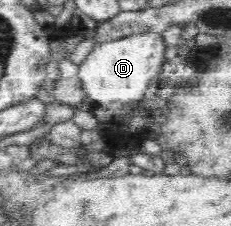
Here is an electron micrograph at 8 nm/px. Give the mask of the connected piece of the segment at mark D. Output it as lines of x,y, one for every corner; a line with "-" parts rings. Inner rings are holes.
157,34
133,35
120,40
99,43
79,65
76,78
85,95
91,99
91,113
99,124
119,118
129,103
141,102
154,89
165,60
166,44

